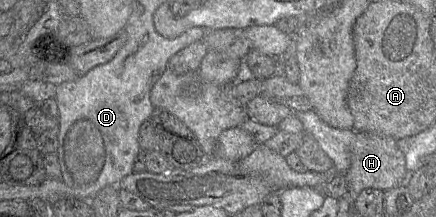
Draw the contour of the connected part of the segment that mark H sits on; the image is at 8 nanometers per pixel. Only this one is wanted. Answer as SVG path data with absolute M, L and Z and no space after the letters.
M360 131L350 148L350 165L345 171L344 178L347 190L355 200L364 188L375 188L387 191L401 185L406 174L406 161L397 145L397 139L373 132Z

